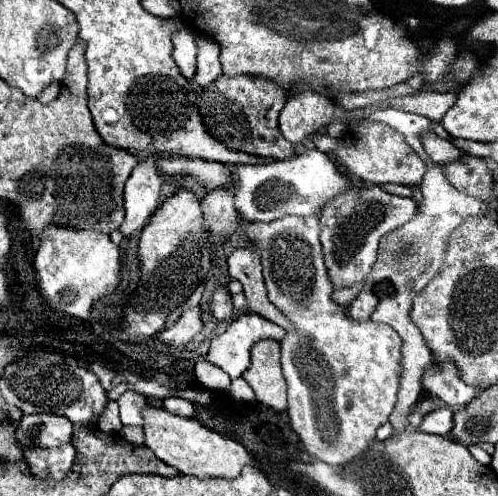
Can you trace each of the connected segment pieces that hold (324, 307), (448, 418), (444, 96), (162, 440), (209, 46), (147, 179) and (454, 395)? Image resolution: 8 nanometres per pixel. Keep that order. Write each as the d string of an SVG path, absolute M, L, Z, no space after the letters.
M282 217L270 223L250 223L246 227L246 237L250 241L254 241L260 247L260 255L262 255L262 267L264 267L264 283L266 283L266 291L268 291L268 299L296 325L296 331L288 331L286 337L280 341L282 345L282 371L288 383L288 415L290 415L290 425L292 429L298 433L300 441L304 443L308 455L330 463L330 465L344 465L352 459L356 459L358 455L362 455L370 441L376 437L376 429L388 421L394 405L396 405L396 395L398 395L398 379L400 379L400 337L396 335L396 331L392 331L390 327L384 327L384 323L372 323L370 319L364 323L356 323L352 319L348 319L344 315L346 307L338 307L332 299L332 283L328 283L328 275L324 269L324 257L322 257L322 247L320 247L320 223L318 217Z
M436 409L424 415L420 427L424 433L436 433L436 435L448 435L452 429L452 411L450 409Z
M456 91L448 93L420 93L420 95L408 95L406 99L392 99L386 101L390 107L400 107L404 111L422 113L432 121L440 121L442 115L454 105Z
M156 407L144 409L144 433L146 433L146 447L152 449L164 463L176 467L182 475L194 475L198 479L216 479L216 477L234 479L240 475L244 465L258 467L252 453L238 441L232 441L206 429L196 419L178 417L166 413L164 409Z
M196 37L198 45L198 69L196 69L196 83L200 87L206 87L216 81L218 75L222 75L222 65L220 65L220 47L216 41L210 37Z
M152 159L140 161L126 185L124 185L124 223L122 223L122 235L130 237L148 223L150 215L158 207L160 199L160 189L162 189L162 173L158 165Z
M450 359L446 363L432 363L422 373L422 387L428 395L440 397L446 405L466 405L480 393L480 389L460 379L458 367Z

